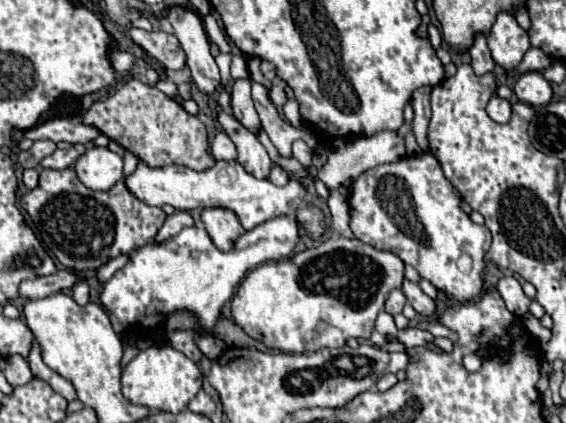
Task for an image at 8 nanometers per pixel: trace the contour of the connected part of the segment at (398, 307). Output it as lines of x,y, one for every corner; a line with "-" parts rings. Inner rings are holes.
395,289
395,291
389,293
389,297
385,301
385,311
391,313
391,315
397,315
397,313
403,311
405,303
407,303
407,297
403,295
403,291
401,289

